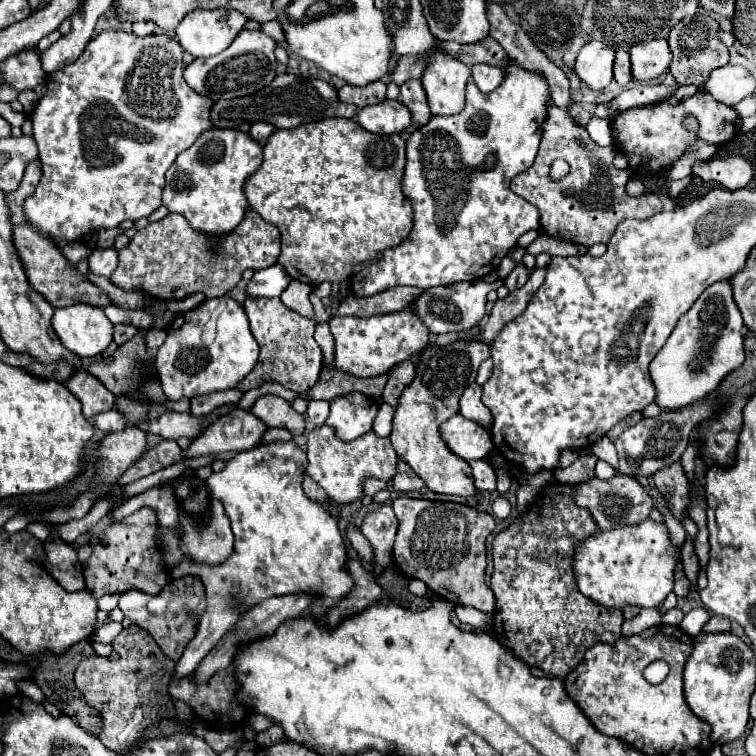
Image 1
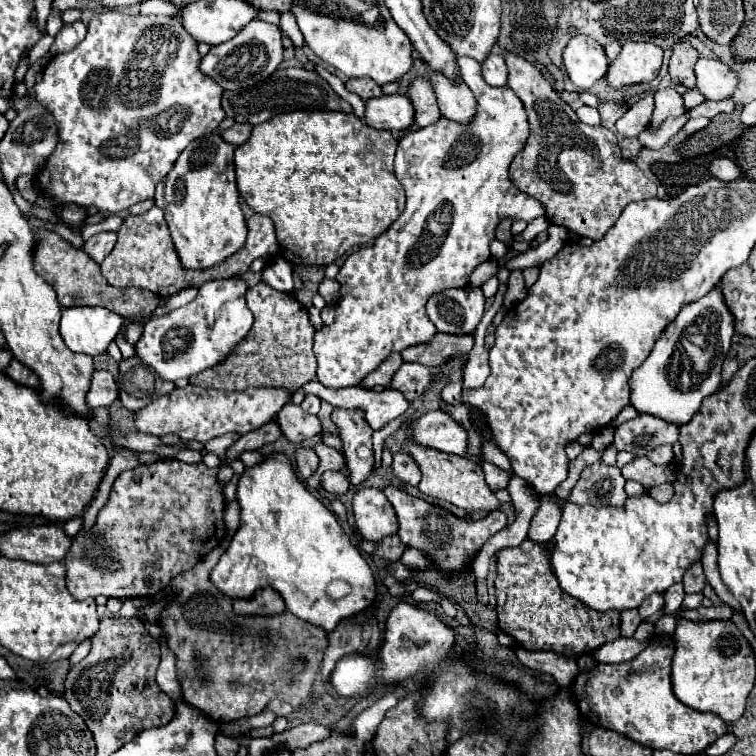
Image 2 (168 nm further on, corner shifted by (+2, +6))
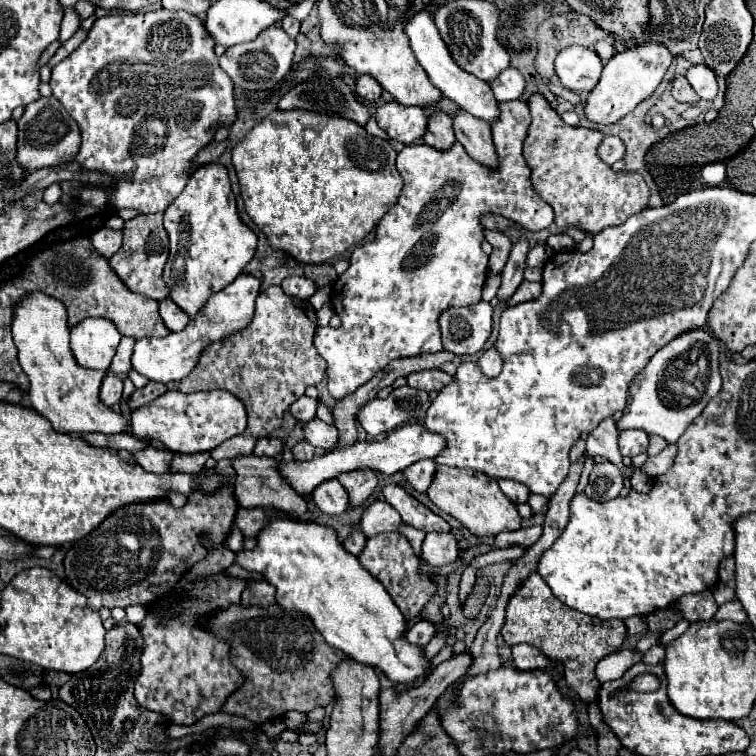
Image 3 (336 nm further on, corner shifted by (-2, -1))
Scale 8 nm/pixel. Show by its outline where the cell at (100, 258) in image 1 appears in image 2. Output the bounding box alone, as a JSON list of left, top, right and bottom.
[83,233,117,263]

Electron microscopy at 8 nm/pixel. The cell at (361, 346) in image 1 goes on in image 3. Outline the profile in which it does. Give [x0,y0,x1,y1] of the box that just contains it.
[315,100,553,400]

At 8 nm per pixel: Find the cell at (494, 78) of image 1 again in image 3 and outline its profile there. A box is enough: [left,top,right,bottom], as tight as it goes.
[489,66,525,102]

